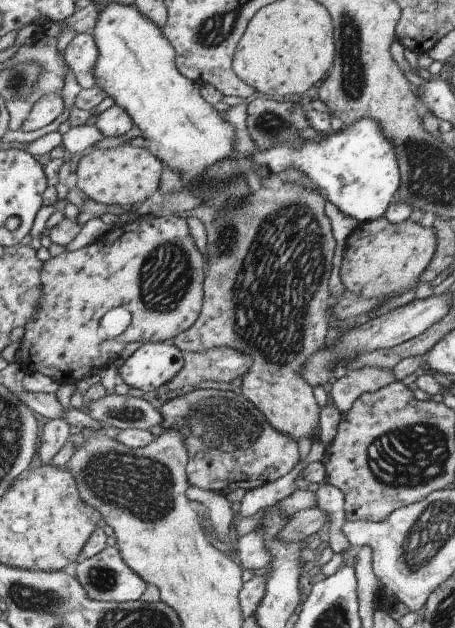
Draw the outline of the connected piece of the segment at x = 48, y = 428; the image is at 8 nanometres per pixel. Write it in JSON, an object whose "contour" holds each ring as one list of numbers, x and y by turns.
{"contour":[[64,417,50,419,42,426,39,433,38,454,40,464,50,465,50,460,62,450,62,447,72,438,70,434,70,424]]}

